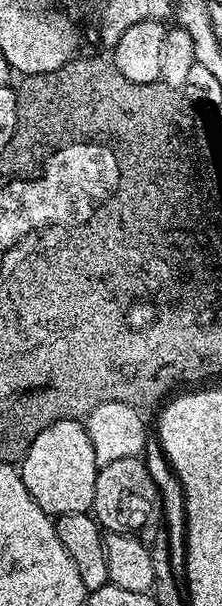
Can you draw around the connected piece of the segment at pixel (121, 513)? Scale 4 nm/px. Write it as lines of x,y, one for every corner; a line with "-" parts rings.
143,458
116,459
101,466
96,475
92,516
106,533
123,533
147,543
156,539
162,523
162,493

